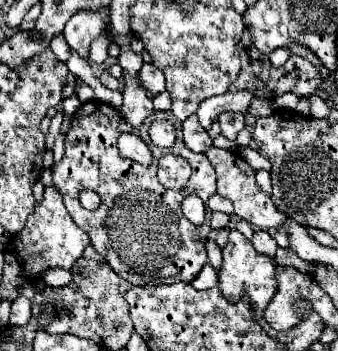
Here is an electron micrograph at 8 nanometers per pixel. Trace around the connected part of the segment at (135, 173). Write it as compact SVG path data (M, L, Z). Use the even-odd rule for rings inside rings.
M88 101L80 105L80 109L74 113L70 129L66 133L64 141L64 157L58 165L52 169L52 181L54 187L64 197L64 205L74 219L74 223L84 229L90 237L92 247L96 253L100 253L112 271L116 275L124 277L132 285L172 285L176 281L190 283L196 273L204 267L206 249L204 243L208 239L212 227L210 218L212 211L208 209L208 197L216 193L216 173L208 161L206 155L192 153L184 141L176 141L170 149L160 149L150 143L148 127L154 119L170 119L174 127L182 129L180 121L172 117L172 111L166 113L154 113L150 115L140 129L126 125L124 117L120 113L104 103ZM120 133L134 133L146 141L146 145L152 151L152 165L144 167L132 159L120 157L116 139ZM166 153L178 153L188 159L192 167L192 177L188 185L180 191L164 189L156 179L156 163ZM82 189L94 189L102 203L94 211L86 211L80 207L78 193ZM190 193L198 193L198 197L204 201L206 206L204 225L196 227L182 215L182 199Z

